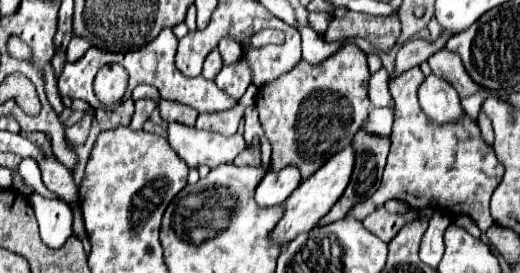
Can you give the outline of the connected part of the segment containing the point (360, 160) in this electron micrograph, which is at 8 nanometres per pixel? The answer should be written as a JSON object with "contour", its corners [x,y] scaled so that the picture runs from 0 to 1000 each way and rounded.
{"contour":[[[690,476],[679,505],[679,549],[683,549],[683,615],[675,637],[675,667],[663,689],[660,718],[648,733],[648,747],[633,769],[629,791],[617,799],[613,821],[633,821],[640,806],[656,806],[671,755],[683,755],[687,740],[698,740],[725,681],[733,674],[733,637],[740,615],[740,586],[748,564],[748,505],[713,491],[706,476]]]}

